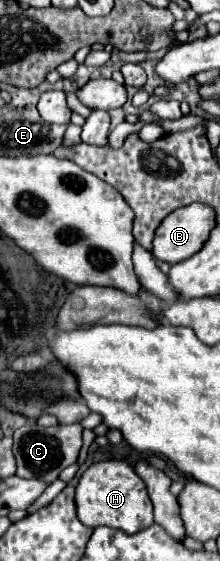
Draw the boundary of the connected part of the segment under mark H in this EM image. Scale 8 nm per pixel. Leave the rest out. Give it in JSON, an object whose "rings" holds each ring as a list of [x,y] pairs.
{"rings":[[[104,460],[92,464],[80,478],[76,486],[76,506],[78,518],[84,526],[98,528],[110,526],[116,530],[124,530],[128,534],[136,534],[148,526],[152,526],[152,502],[146,492],[146,484],[134,472],[134,468],[122,460]]]}

